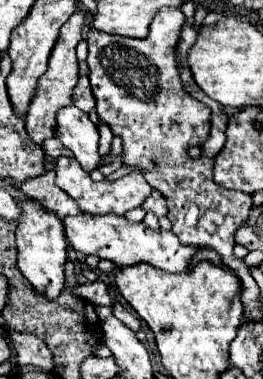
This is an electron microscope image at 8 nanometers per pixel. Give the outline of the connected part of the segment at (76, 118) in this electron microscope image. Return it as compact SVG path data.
M67 106L57 114L57 138L75 154L77 162L85 172L103 166L103 156L99 154L99 130L89 120L89 114L77 106Z

